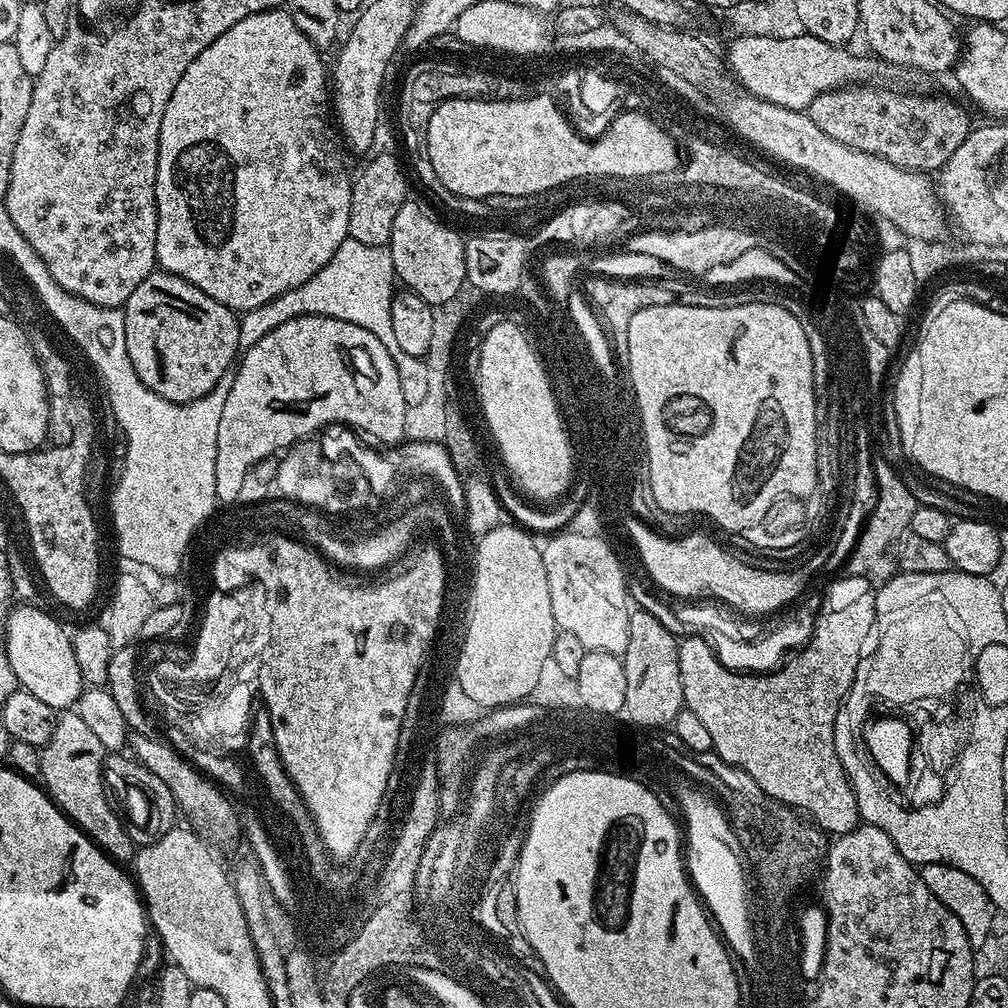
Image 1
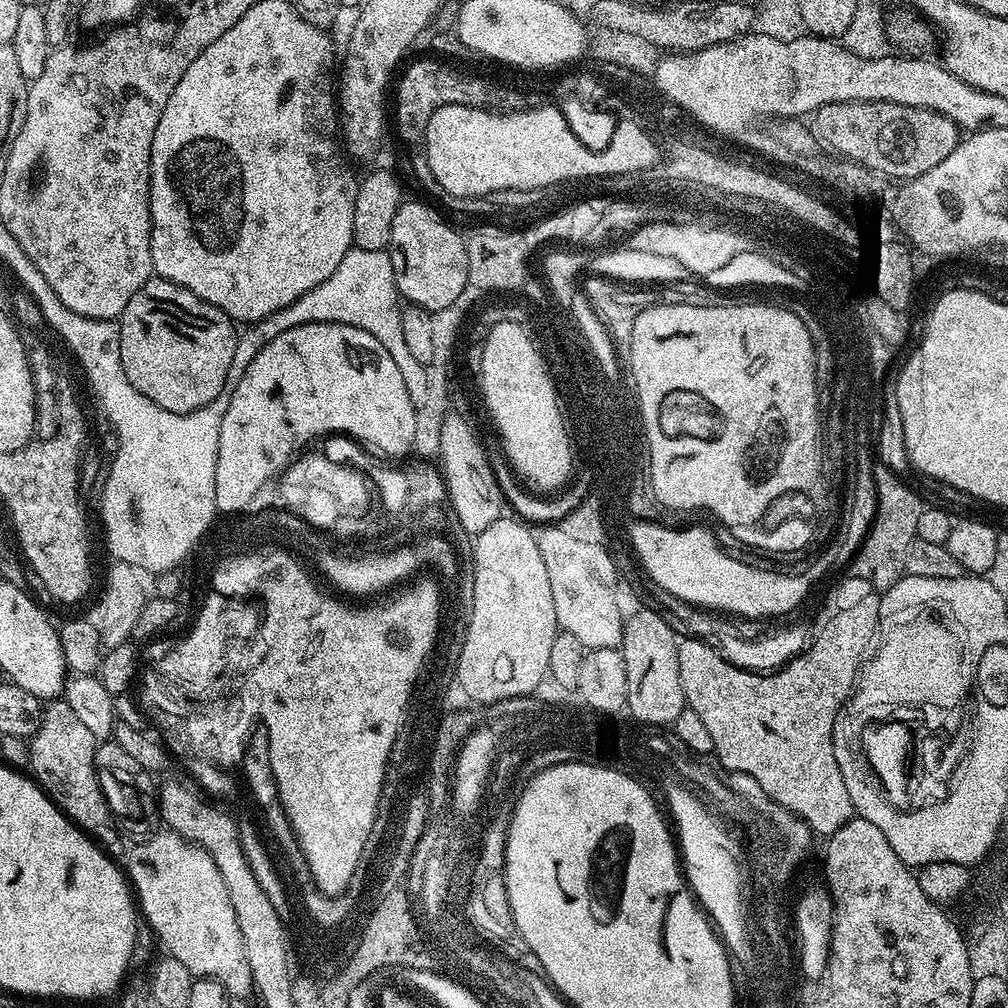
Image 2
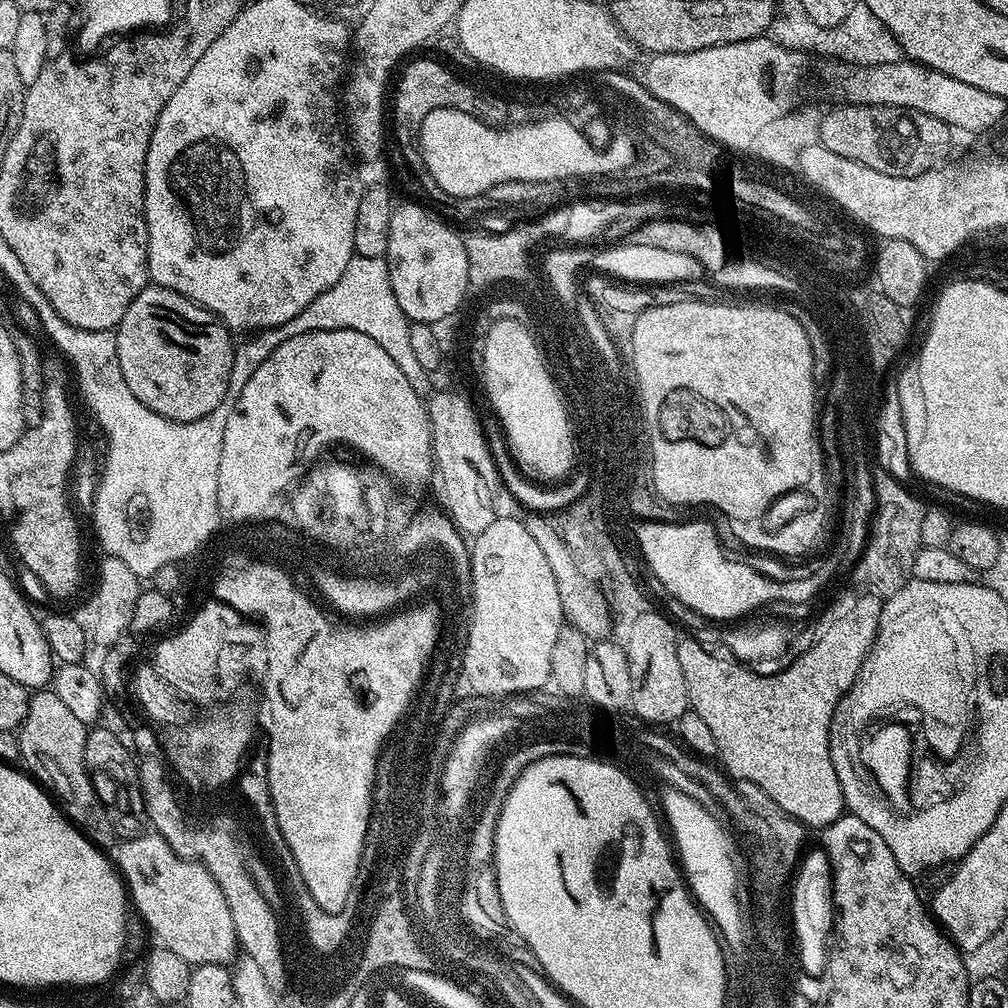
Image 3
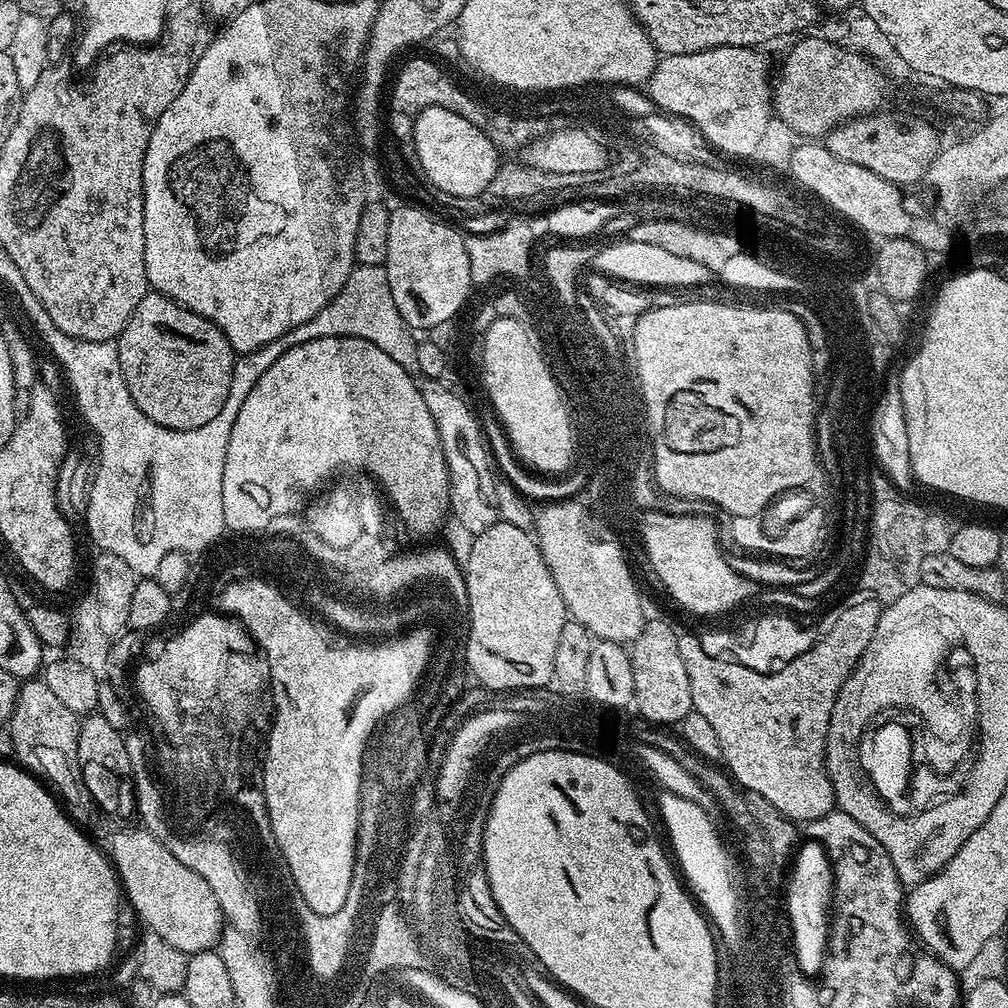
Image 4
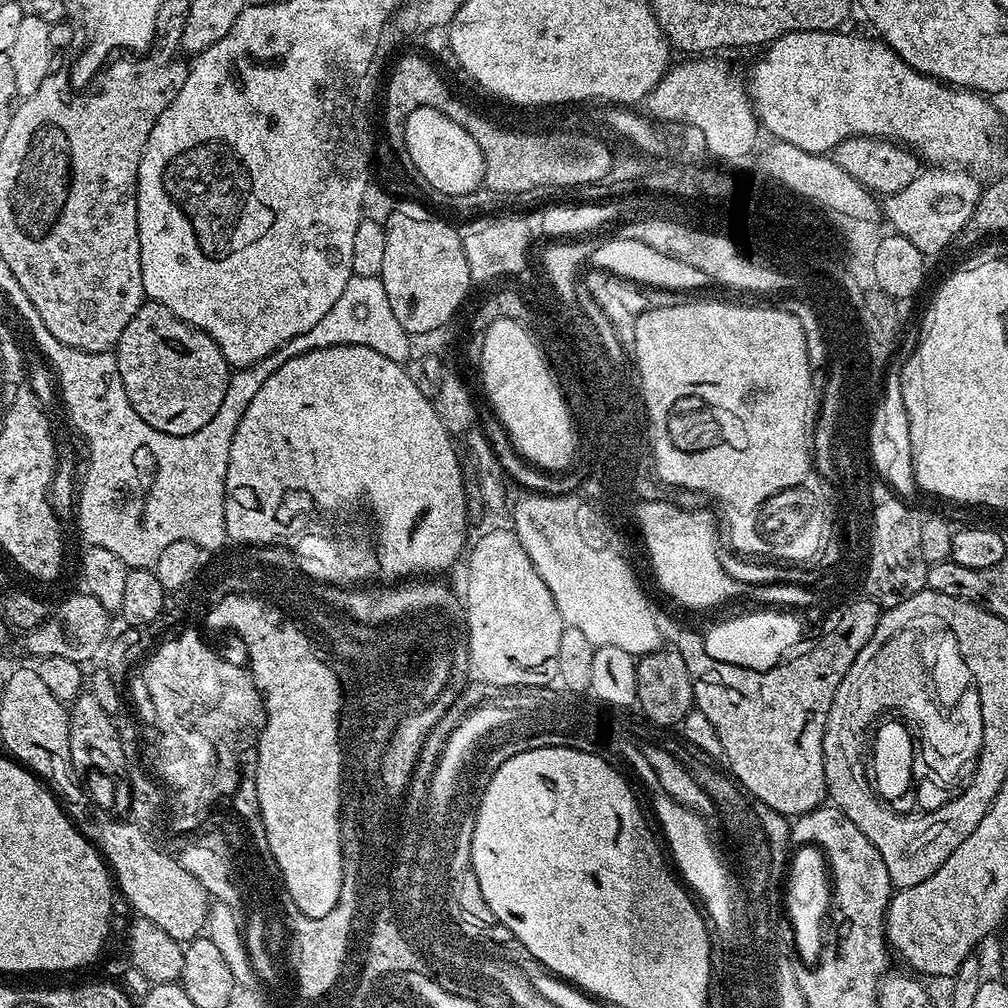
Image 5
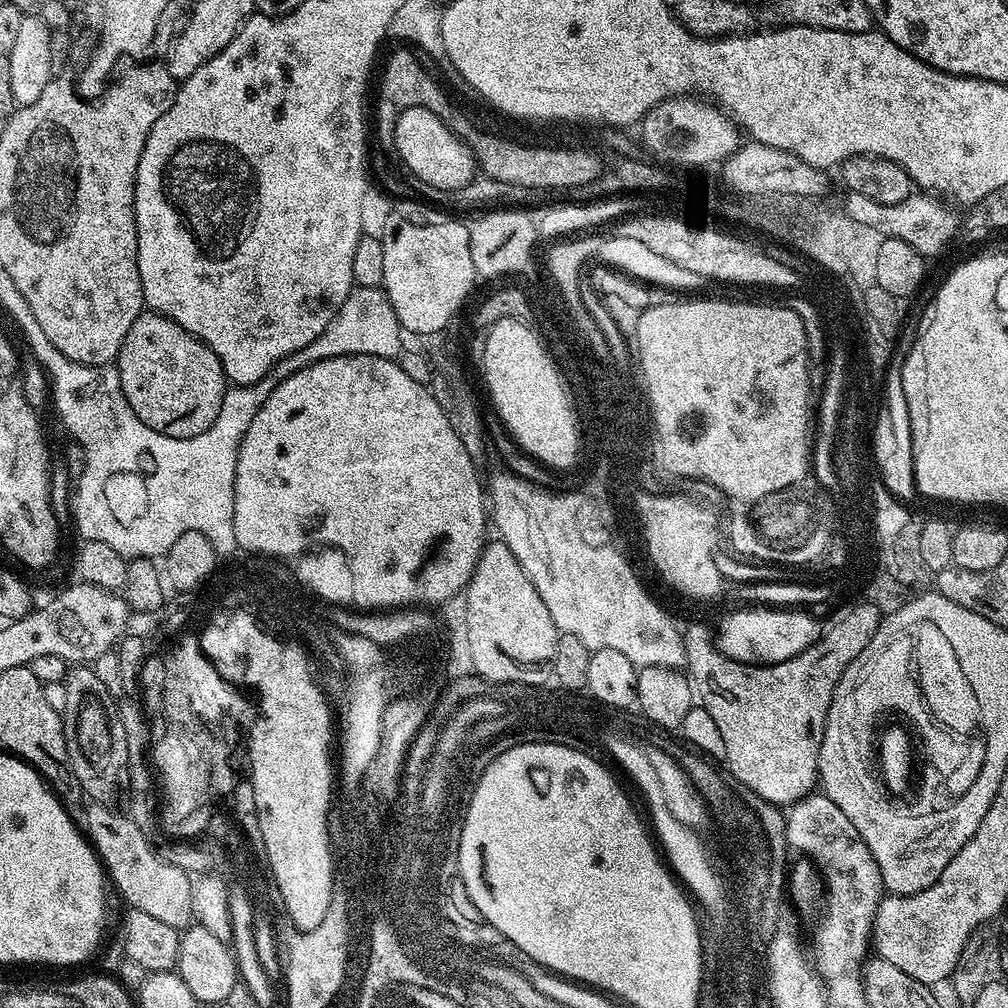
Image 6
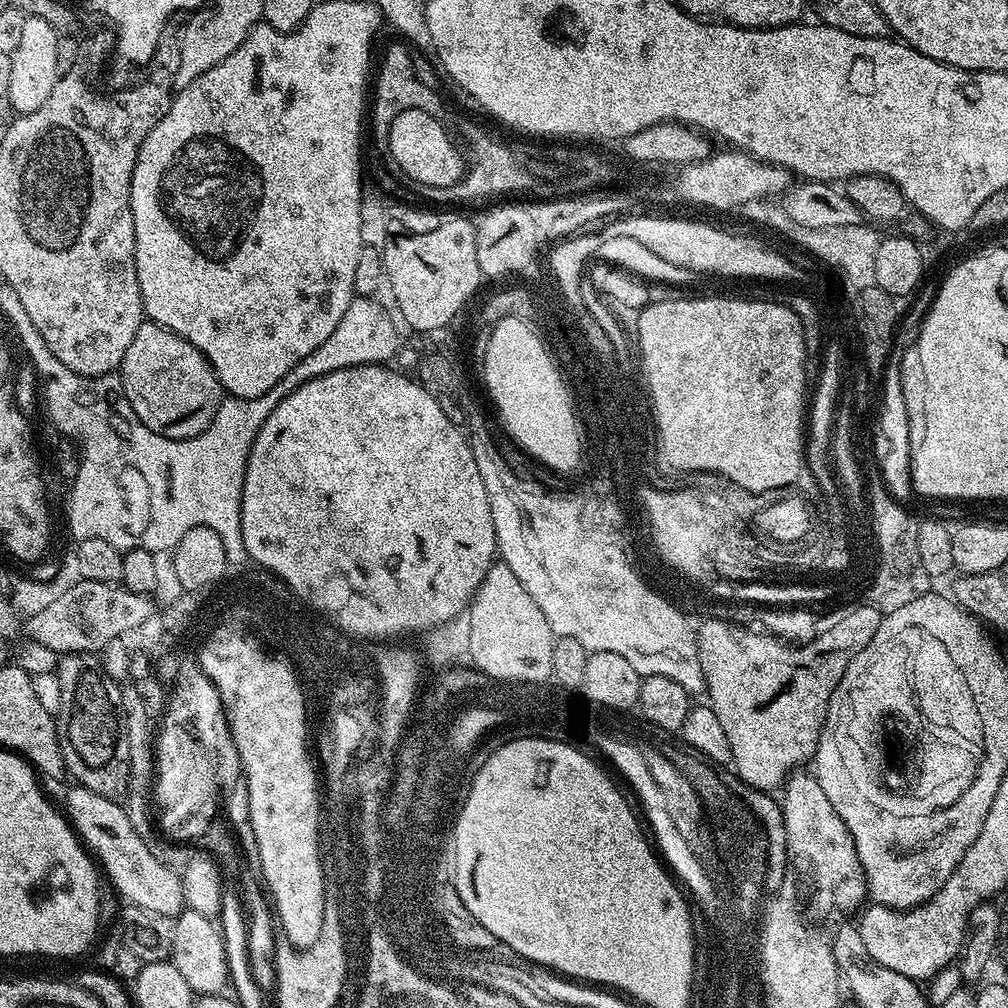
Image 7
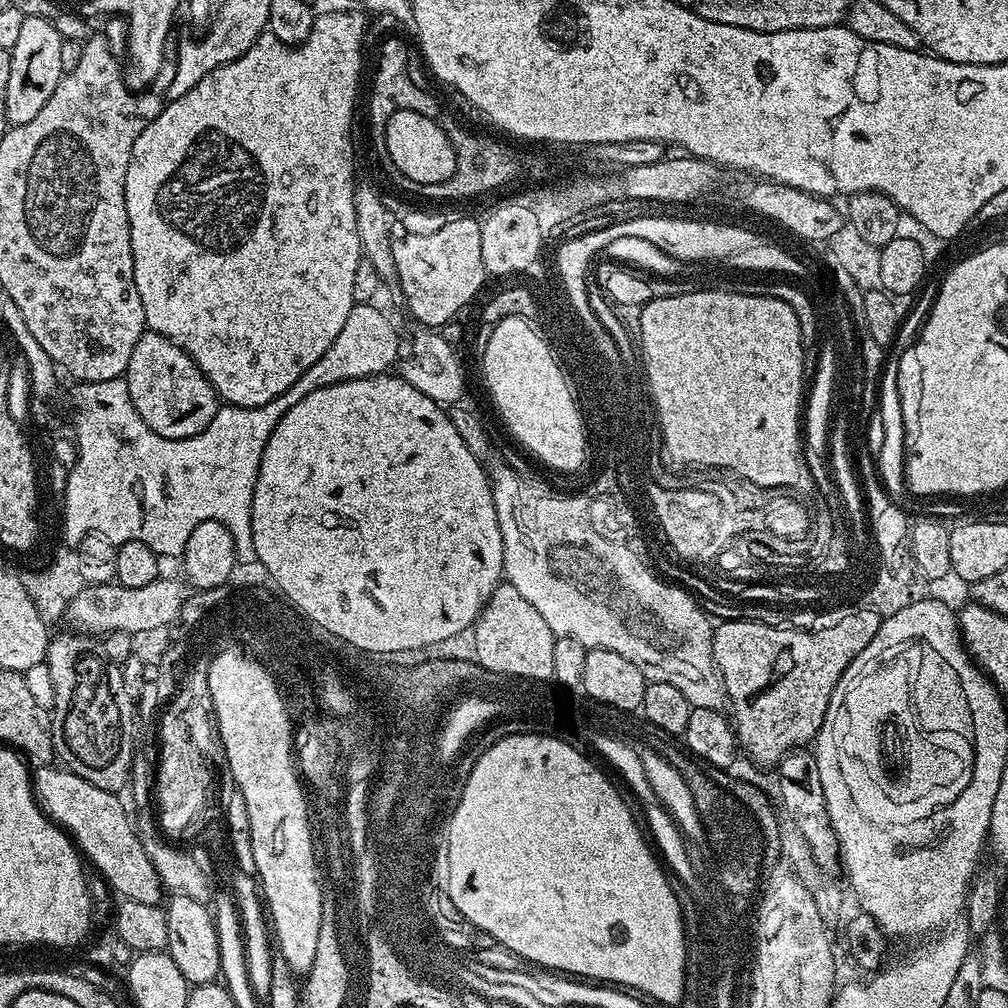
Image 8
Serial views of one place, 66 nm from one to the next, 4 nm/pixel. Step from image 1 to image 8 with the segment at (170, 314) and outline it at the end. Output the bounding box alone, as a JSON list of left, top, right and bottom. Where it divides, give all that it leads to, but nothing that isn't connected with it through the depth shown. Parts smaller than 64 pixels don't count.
[126,330,222,440]

